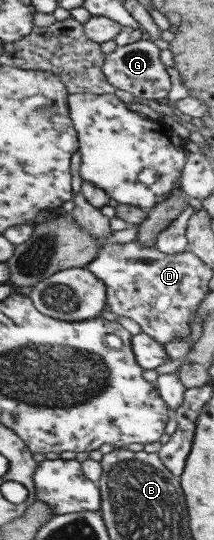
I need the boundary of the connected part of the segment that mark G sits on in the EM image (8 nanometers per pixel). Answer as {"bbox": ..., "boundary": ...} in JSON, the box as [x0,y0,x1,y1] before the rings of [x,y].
{"bbox":[103,37,171,101],"boundary":[[[145,37],[139,42],[116,48],[106,55],[103,72],[113,86],[131,93],[136,100],[167,101],[171,92],[171,76],[161,62],[161,48],[151,38]]]}

